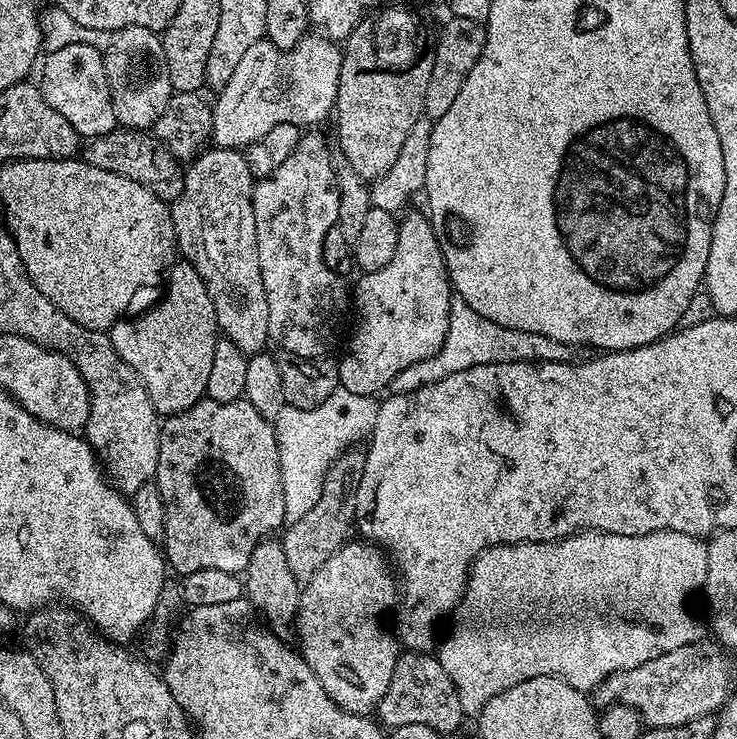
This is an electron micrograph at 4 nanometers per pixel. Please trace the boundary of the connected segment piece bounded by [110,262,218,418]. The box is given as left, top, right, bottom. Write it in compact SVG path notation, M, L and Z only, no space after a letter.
M177 262L168 269L167 280L168 289L165 290L164 297L153 308L146 309L133 320L121 318L110 329L112 345L114 350L118 350L118 358L122 358L122 362L126 362L126 366L130 366L130 370L138 374L138 378L146 386L146 394L150 394L150 402L154 402L154 410L164 418L190 410L190 406L205 399L206 381L210 379L210 365L218 339L214 302L198 270L194 270L194 266L187 262Z

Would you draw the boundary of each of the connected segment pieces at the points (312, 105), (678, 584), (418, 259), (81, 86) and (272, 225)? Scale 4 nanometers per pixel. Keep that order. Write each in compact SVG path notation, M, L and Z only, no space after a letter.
M323 34L303 36L293 48L283 52L269 40L262 39L250 50L238 66L234 66L234 74L230 82L219 89L217 100L212 104L212 135L211 143L218 148L243 149L254 143L262 134L274 130L279 124L299 124L301 126L316 126L319 120L333 115L338 94L338 78L342 70L344 53L341 45Z
M589 530L546 544L495 544L492 548L488 548L476 558L471 572L468 573L468 585L464 587L464 596L451 617L452 633L445 640L443 637L438 644L438 659L442 662L442 670L450 674L450 682L454 682L454 690L458 690L458 702L462 702L465 717L479 717L486 702L490 702L494 694L502 694L502 690L510 690L510 686L518 686L518 682L526 682L526 678L557 676L562 682L588 694L618 670L630 670L634 666L642 666L642 662L650 658L658 658L670 650L678 650L678 646L697 643L702 633L699 622L692 617L692 612L688 609L688 595L703 585L707 569L707 543L699 536L681 532L651 532L641 536L623 536Z
M423 211L412 212L399 221L400 229L398 230L398 246L394 249L394 258L390 258L390 262L386 266L382 266L382 270L374 270L373 272L363 273L357 282L356 288L354 284L354 312L360 315L360 325L356 328L356 333L352 336L352 341L348 344L348 349L344 352L344 357L339 357L338 367L340 370L339 387L350 390L350 394L358 394L359 396L376 396L380 394L383 388L387 389L394 378L398 378L398 374L402 374L402 370L406 370L406 366L414 366L414 362L422 362L426 358L430 358L435 354L442 342L446 342L446 330L450 320L450 306L454 299L452 291L452 281L448 279L448 267L444 261L444 248L440 240L436 237L437 229L434 227L431 219Z
M71 44L62 46L62 50L51 50L47 55L43 57L38 79L38 87L46 102L50 102L50 106L54 106L54 110L58 110L58 114L74 126L81 138L93 138L114 131L118 125L114 118L103 51L85 44Z
M308 130L301 135L298 146L294 148L294 154L290 154L290 158L286 158L286 162L282 162L282 166L278 166L278 170L274 170L268 176L257 179L252 185L252 209L254 210L254 226L256 227L256 237L258 238L258 266L262 270L262 286L266 286L266 306L272 308L272 317L270 318L269 337L273 341L276 340L281 345L283 351L290 354L298 354L299 356L310 356L313 358L324 358L329 355L328 352L336 344L336 335L340 332L340 323L344 320L344 311L350 308L350 288L346 283L345 277L334 274L334 270L330 270L330 266L326 266L326 262L322 258L322 238L326 238L326 233L331 228L337 227L336 219L338 218L339 206L339 190L337 188L338 165L332 161L332 152L328 149L328 140L322 133L316 132L320 130Z

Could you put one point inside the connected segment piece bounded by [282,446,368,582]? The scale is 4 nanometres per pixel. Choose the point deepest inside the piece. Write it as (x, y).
(324, 529)

